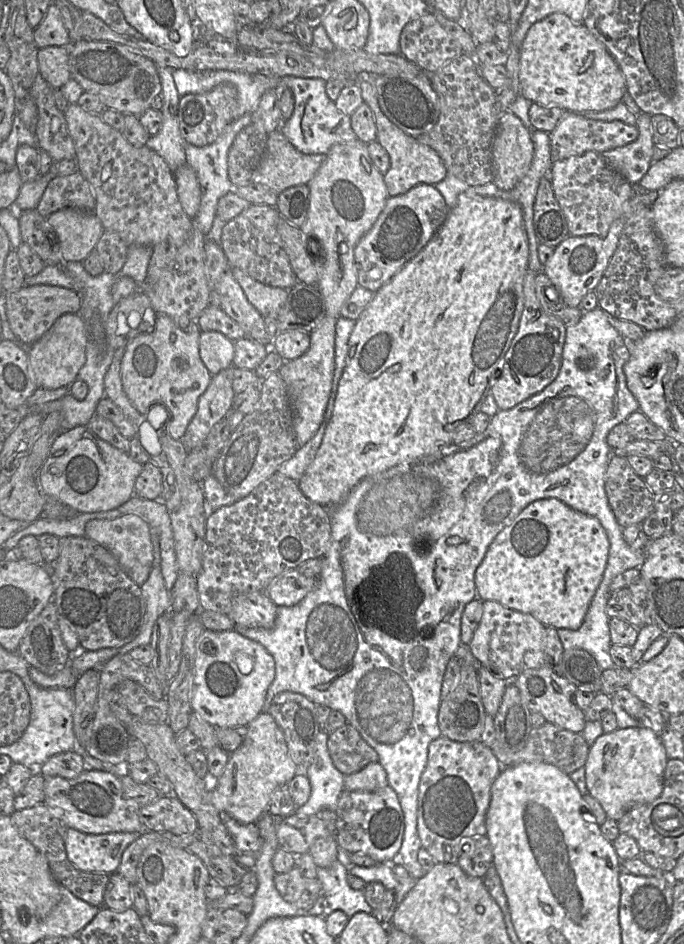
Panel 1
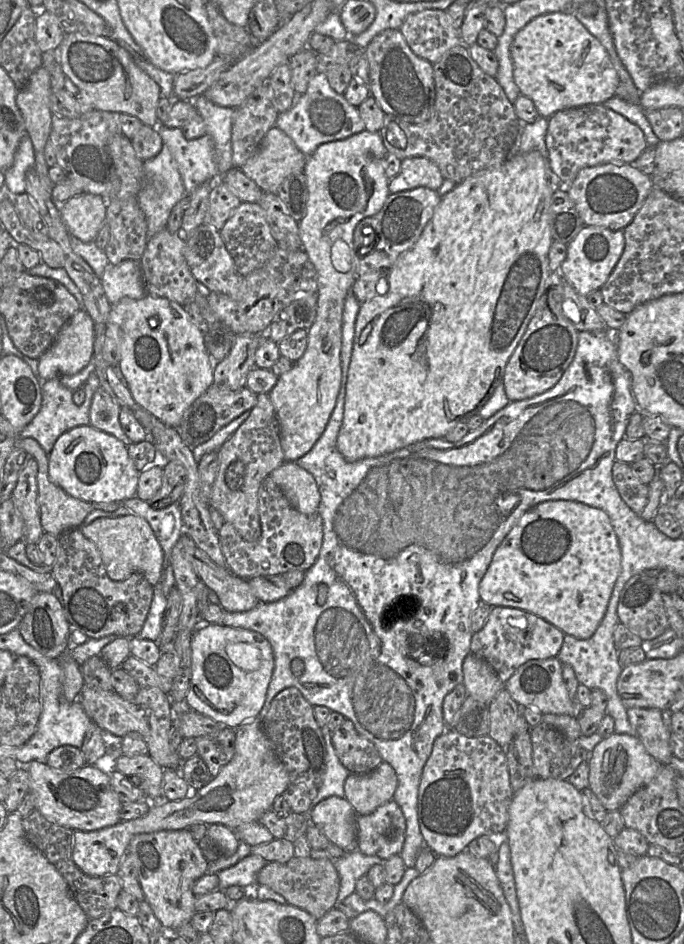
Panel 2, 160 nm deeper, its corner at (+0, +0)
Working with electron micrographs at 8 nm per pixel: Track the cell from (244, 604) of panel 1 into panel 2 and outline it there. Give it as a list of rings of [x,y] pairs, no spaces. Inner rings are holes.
[[[197,546],[192,547],[189,561],[198,578],[217,594],[219,605],[224,611],[244,612],[259,603],[247,580],[235,576],[227,568],[216,565]]]

